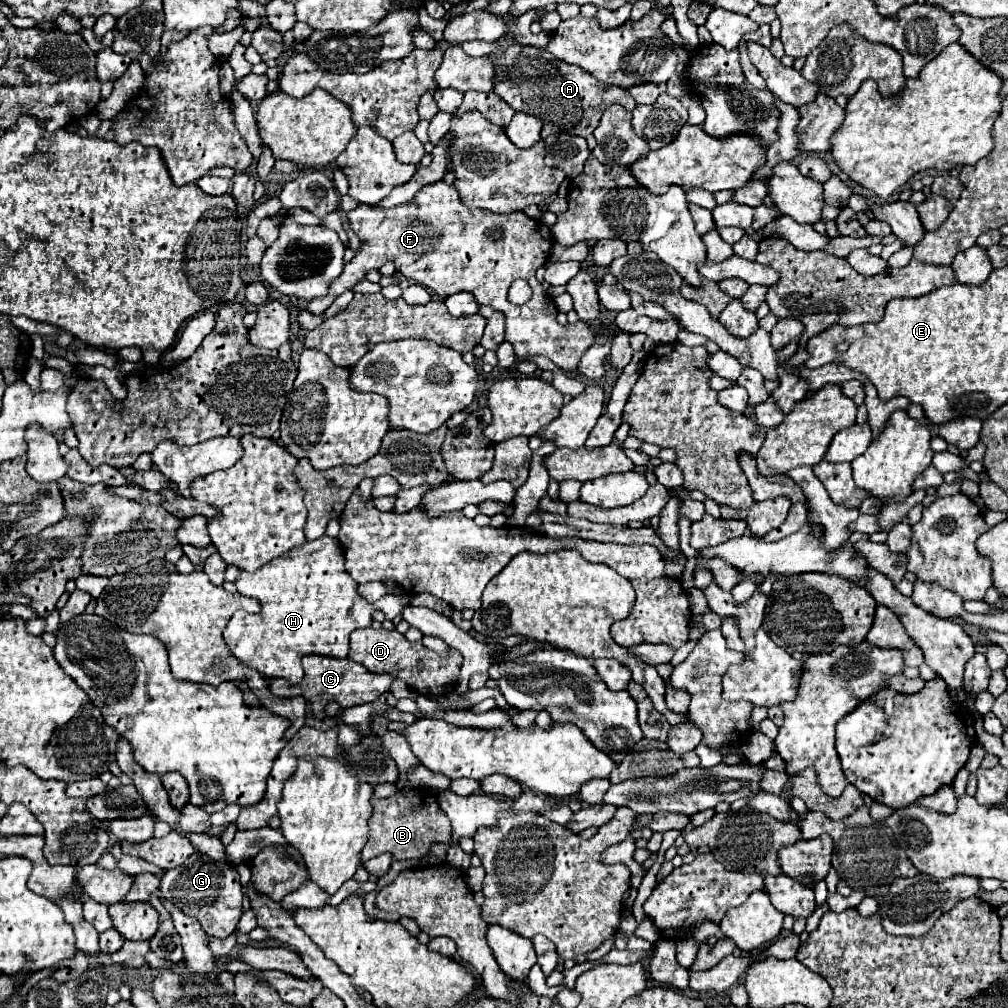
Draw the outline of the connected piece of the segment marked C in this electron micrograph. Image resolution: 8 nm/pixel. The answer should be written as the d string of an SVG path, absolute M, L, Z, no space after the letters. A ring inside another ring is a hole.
M306 655L302 659L302 665L304 665L304 679L300 685L292 685L286 679L274 679L270 681L270 691L280 699L304 697L306 701L310 701L316 719L326 717L324 707L330 701L336 701L342 709L362 705L362 703L372 703L382 693L390 691L390 685L394 681L394 675L374 675L366 671L366 667L362 667L360 663L354 663L352 659L330 659L330 657L320 657L320 655Z

